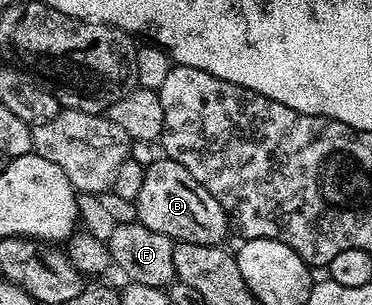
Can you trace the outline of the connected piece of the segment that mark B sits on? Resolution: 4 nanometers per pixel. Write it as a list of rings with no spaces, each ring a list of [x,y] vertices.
[[[158,157],[145,168],[134,207],[137,222],[173,241],[219,246],[227,231],[230,231],[228,215],[217,199],[185,166],[167,157]]]

